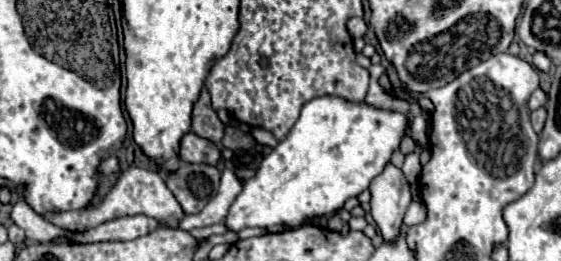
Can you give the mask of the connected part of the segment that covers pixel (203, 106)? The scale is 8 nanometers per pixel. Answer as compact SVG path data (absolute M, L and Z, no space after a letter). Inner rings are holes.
M203 87L199 99L193 105L193 113L191 113L191 131L195 131L195 135L213 141L215 145L221 143L225 125L219 121L217 113L211 109L211 101L209 101L209 91Z

